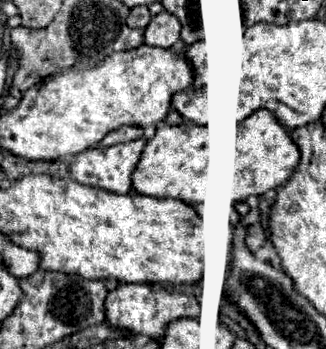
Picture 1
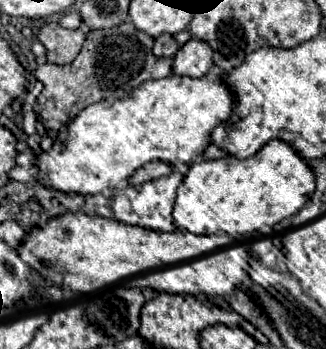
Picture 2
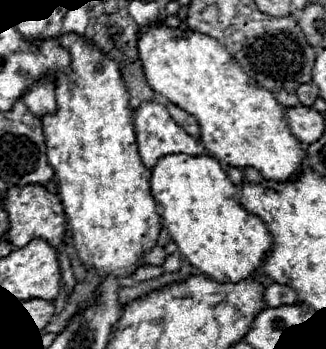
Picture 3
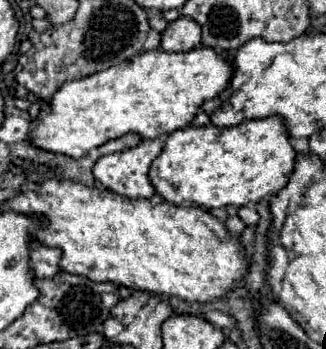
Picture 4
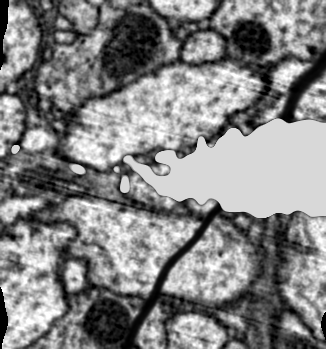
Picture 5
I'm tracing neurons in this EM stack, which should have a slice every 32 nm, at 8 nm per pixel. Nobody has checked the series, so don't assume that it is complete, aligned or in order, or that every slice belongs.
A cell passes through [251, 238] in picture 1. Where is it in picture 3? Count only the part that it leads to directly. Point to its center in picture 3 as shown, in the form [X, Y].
[144, 272]

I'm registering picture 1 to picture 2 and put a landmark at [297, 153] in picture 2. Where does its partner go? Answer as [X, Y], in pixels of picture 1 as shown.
[283, 122]

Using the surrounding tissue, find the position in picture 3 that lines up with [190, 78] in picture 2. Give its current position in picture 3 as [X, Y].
[287, 127]

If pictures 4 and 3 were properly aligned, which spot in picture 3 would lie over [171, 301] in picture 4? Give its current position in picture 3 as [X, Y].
[65, 235]

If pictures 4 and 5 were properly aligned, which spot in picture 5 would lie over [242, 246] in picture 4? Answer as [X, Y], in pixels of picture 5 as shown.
[246, 245]

